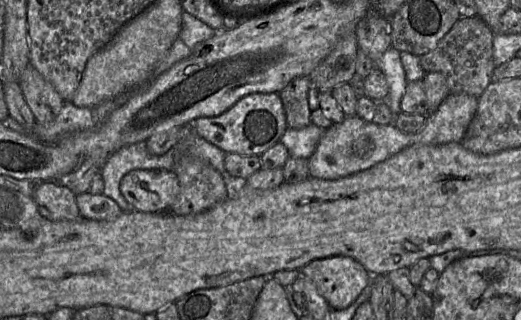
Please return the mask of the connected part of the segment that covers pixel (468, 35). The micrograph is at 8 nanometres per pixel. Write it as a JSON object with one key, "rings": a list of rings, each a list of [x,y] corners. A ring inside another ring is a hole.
{"rings":[[[460,17],[434,49],[420,56],[420,65],[426,73],[442,73],[450,93],[466,93],[478,98],[491,83],[496,67],[493,62],[494,35],[480,17]]]}

